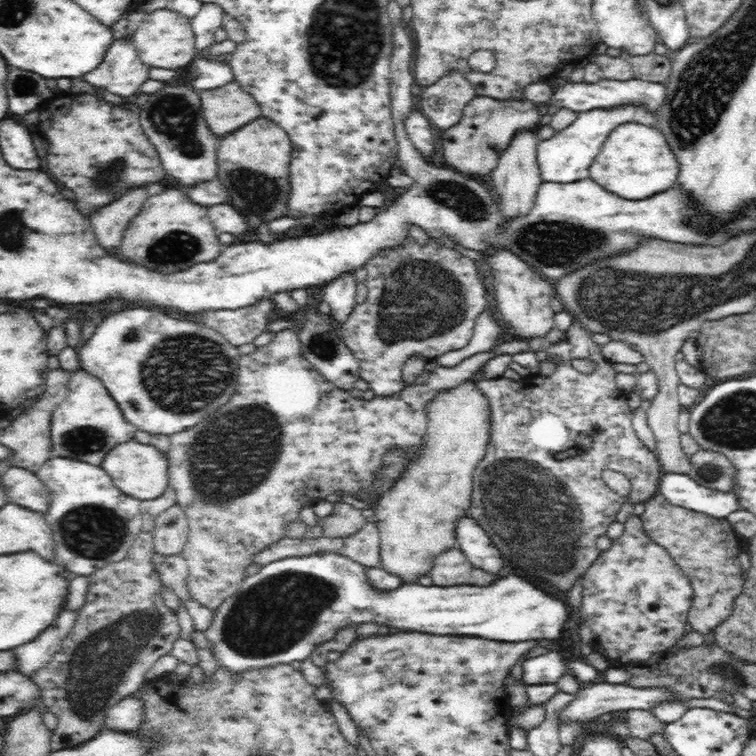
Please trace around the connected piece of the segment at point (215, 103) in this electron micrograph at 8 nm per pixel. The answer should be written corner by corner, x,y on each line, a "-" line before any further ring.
235,80
214,90
200,91
200,101
204,119
218,140
261,118
256,99

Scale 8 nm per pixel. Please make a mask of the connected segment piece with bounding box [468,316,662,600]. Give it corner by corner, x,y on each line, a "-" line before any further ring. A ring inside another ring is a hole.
574,316
572,325
566,330
566,337
554,344
545,344
544,351
550,357
558,357
559,360
555,363
555,371
545,377
538,371
528,374
526,377
521,377
519,381
513,381
512,378
506,378
504,376
500,378
485,378
476,382
477,389
480,390
489,404
489,441
485,446
485,456
477,464
475,468
473,481
473,491
471,494
471,505
468,508
468,518
476,518
479,525
486,530
488,536
492,538
492,542
498,546
500,550
500,558
504,558
504,566
508,566
508,570
512,570
512,574
520,574
520,578
524,578
526,582
532,582
532,586
536,586
538,590
544,590
546,594
552,595
553,598
560,598
567,600
568,594
572,594
572,590
576,590
576,582
583,582
585,570
588,570
589,566
592,566
593,562
596,562
597,558
600,558
600,538
604,538
608,526
612,522
616,522
616,514
620,512
620,508
631,502
632,504
643,503
649,497
656,495
659,480
662,474
661,466
659,465
657,456
654,451
650,451
648,447
638,439
636,431
632,427
632,408
626,401
626,393
617,388
614,377
617,372
613,369
614,362
609,362
601,354
600,349
602,345
594,343
591,338
592,332
587,330
583,324
577,320
-
574,358
587,358
596,362
595,369
590,374
584,374
574,369
571,365
571,361
-
578,434
587,434
592,439
592,446
590,450
581,450
572,458
566,458
565,460
557,460
558,454
562,454
564,450
572,450
576,448
576,438
-
604,470
614,470
614,472
622,472
628,480
631,482
631,491
627,496
620,496
615,491
612,491
606,485
606,482
602,479
602,472

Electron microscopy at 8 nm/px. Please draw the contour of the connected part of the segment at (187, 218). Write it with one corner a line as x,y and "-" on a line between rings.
172,186
144,201
136,218
126,226
116,256
148,270
160,270
161,276
182,273
194,265
212,262
225,246
218,240
218,230
208,218
207,207
192,202
180,188

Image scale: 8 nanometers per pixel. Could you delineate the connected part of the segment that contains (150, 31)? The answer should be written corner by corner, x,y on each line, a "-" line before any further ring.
157,9
146,13
141,24
133,34
132,41
138,51
140,60
149,67
178,70
189,65
196,56
195,34
191,19
170,9

